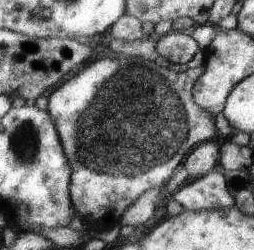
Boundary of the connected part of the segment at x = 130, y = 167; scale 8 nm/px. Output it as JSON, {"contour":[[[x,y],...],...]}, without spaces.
{"contour":[[[117,54],[113,57],[96,55],[77,73],[71,76],[63,86],[58,86],[54,93],[50,94],[47,109],[54,120],[55,126],[58,126],[58,131],[63,141],[63,148],[65,148],[66,155],[70,158],[71,164],[74,167],[71,181],[71,200],[75,204],[76,213],[79,213],[79,216],[83,216],[86,221],[89,221],[86,225],[90,229],[104,230],[105,228],[113,227],[121,220],[121,216],[125,214],[125,211],[136,200],[139,200],[139,197],[144,192],[165,187],[166,182],[170,178],[173,178],[177,169],[184,164],[187,156],[198,145],[201,145],[202,142],[210,141],[211,138],[217,136],[219,131],[215,128],[215,116],[195,102],[194,88],[199,78],[205,74],[205,70],[207,70],[205,63],[183,72],[174,72],[167,69],[167,67],[159,66],[157,62],[149,61],[143,57],[128,57],[125,54]]]}

